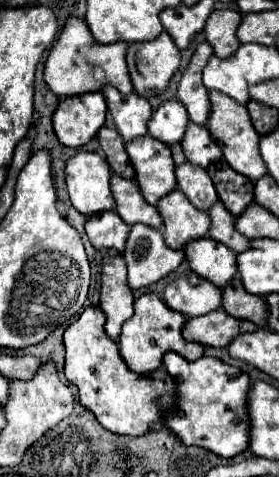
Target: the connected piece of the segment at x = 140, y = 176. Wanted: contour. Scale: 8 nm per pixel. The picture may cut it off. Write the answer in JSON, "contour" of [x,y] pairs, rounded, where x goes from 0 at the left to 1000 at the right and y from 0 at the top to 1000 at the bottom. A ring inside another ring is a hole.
{"contour":[[[513,283],[448,300],[448,317],[484,354],[484,375],[527,426],[563,430],[563,421],[634,392],[627,379],[627,342],[613,317],[570,291]]]}

